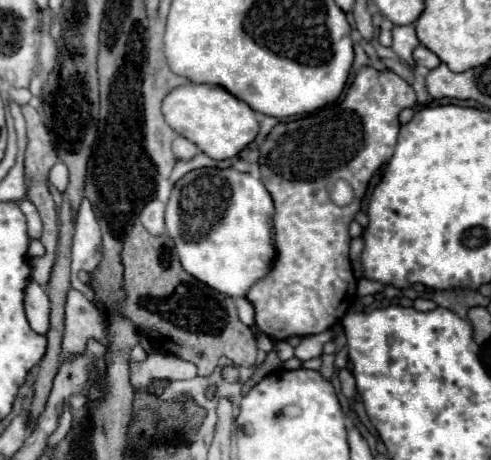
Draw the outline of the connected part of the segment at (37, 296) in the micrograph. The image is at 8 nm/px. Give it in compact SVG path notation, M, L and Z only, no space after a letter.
M29 282L25 288L25 314L29 326L37 334L47 334L49 330L49 298L37 282Z

